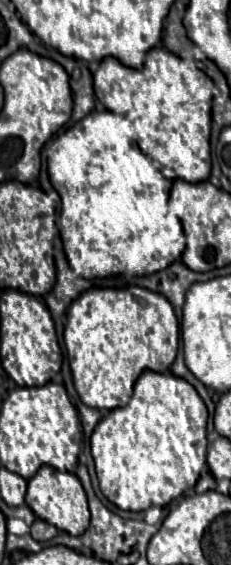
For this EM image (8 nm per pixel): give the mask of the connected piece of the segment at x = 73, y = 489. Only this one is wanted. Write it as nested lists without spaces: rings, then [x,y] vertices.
[[[40,467],[38,473],[28,481],[26,505],[34,511],[34,515],[38,519],[42,519],[70,535],[82,535],[90,525],[88,501],[86,501],[86,493],[82,489],[80,479],[72,473],[64,473],[54,467]]]

